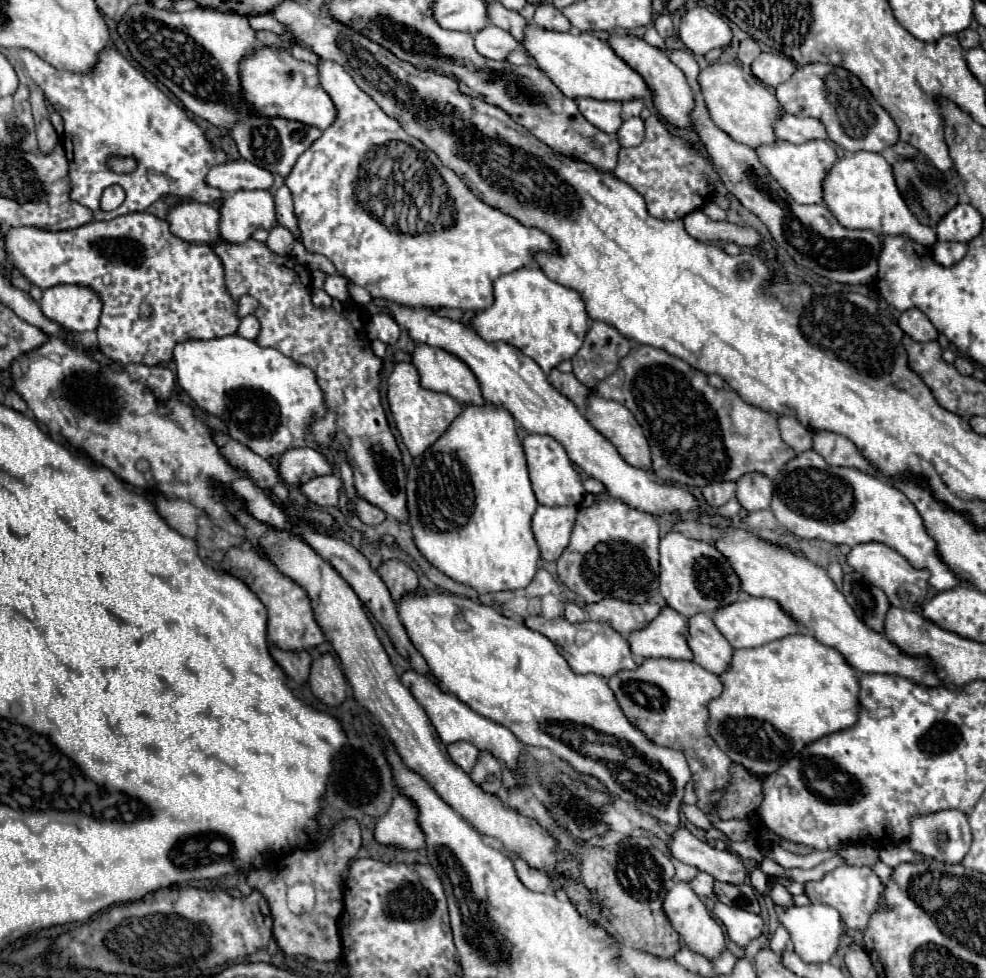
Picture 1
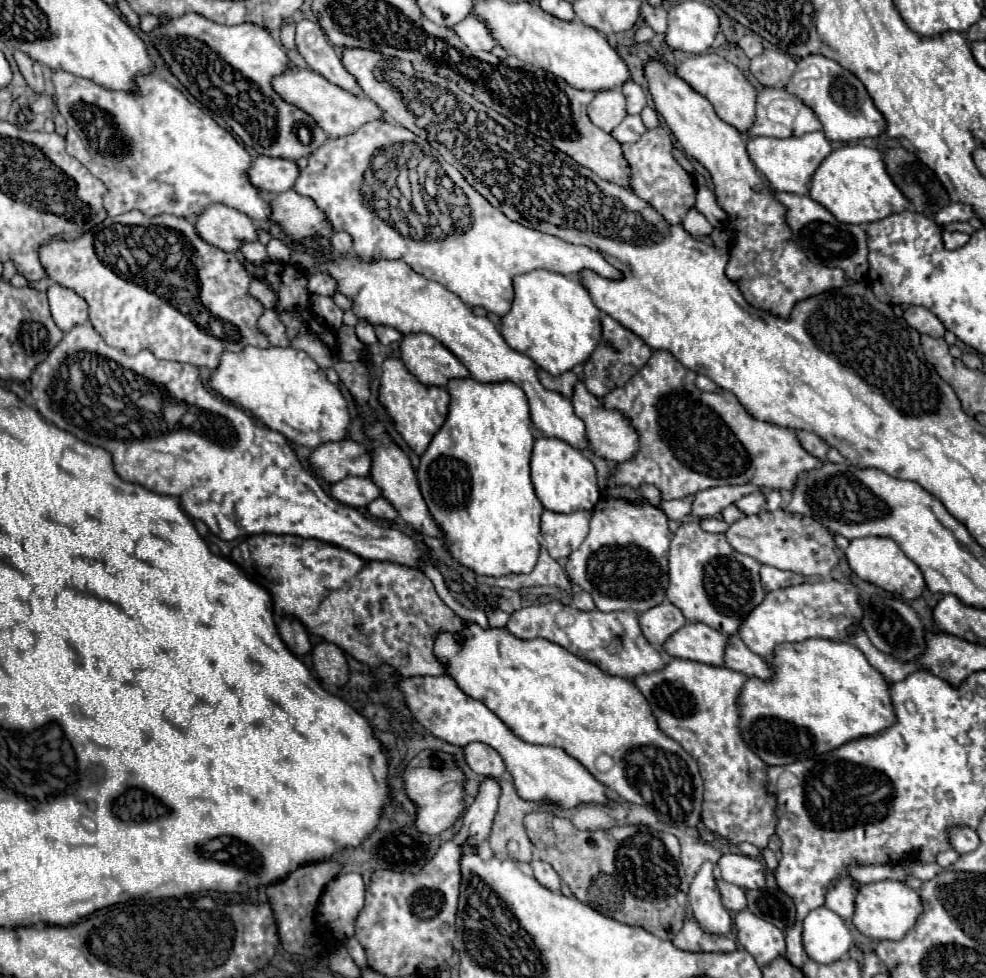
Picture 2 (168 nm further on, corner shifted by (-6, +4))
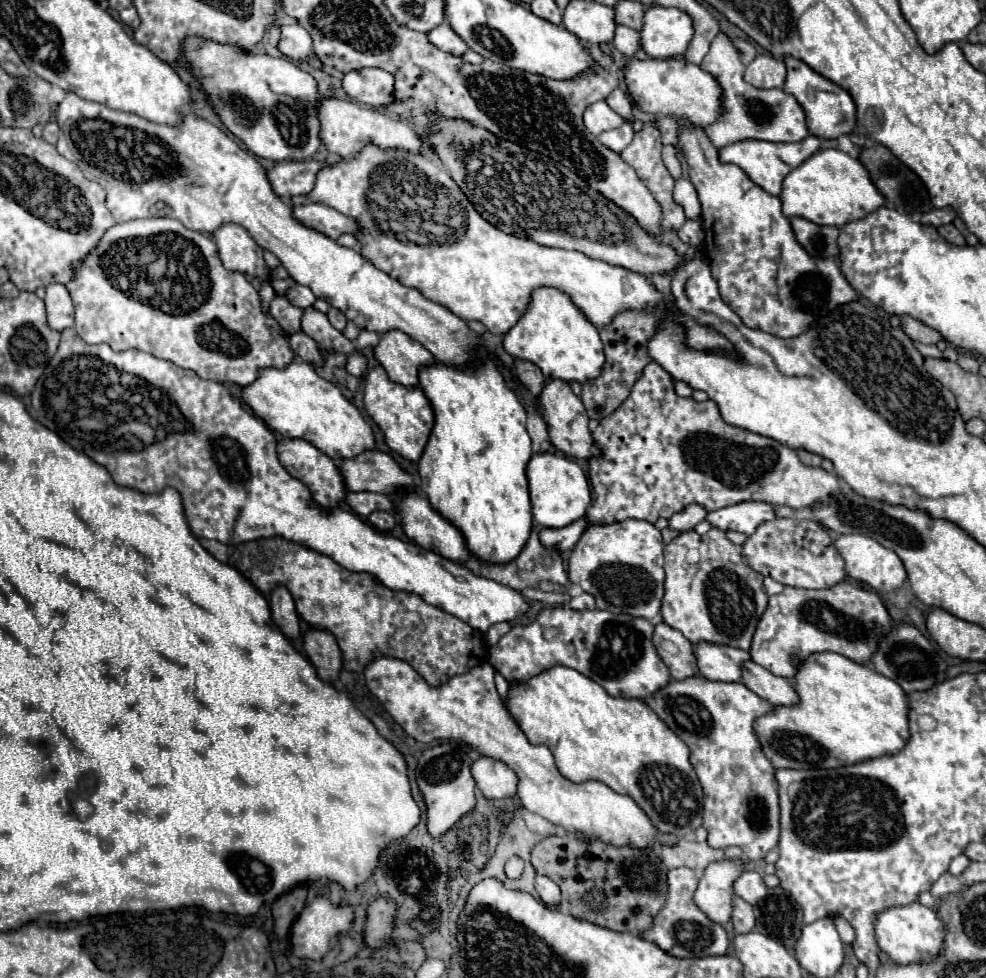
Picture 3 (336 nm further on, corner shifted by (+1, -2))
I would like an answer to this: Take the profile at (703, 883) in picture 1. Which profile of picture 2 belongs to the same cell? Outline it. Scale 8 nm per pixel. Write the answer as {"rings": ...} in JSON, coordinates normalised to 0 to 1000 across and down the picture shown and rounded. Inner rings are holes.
{"rings":[[[727,900],[725,906],[727,906],[727,912],[731,914],[731,922],[733,922],[733,926],[735,926],[737,930],[741,930],[741,933],[752,933],[752,930],[756,930],[758,920],[756,920],[756,912],[754,912],[749,906],[739,904],[739,902],[735,902],[735,900]]]}

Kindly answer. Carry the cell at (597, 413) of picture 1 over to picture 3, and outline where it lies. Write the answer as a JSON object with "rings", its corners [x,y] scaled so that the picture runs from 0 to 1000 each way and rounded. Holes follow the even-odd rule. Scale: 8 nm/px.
{"rings":[[[556,387],[552,391],[552,397],[548,401],[548,405],[544,407],[544,415],[548,425],[552,427],[556,442],[558,442],[558,452],[570,460],[574,466],[582,466],[582,468],[600,468],[600,466],[609,466],[609,460],[604,460],[602,452],[600,452],[600,444],[596,440],[596,425],[594,425],[594,417],[590,413],[590,409],[580,403],[578,393],[572,389],[560,389]]]}

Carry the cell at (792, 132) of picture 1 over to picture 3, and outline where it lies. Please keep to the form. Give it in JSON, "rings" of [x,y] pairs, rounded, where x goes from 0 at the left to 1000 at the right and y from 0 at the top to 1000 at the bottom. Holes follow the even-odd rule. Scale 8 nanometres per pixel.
{"rings":[[[730,33],[722,41],[720,53],[714,57],[710,70],[716,72],[718,76],[722,76],[732,90],[732,102],[730,102],[732,115],[720,129],[712,131],[726,151],[734,151],[734,149],[738,149],[742,145],[751,145],[751,143],[811,145],[819,139],[815,112],[811,110],[807,100],[797,96],[793,90],[773,92],[773,90],[765,90],[763,86],[755,84],[755,65],[751,63],[751,55],[742,47],[742,43],[738,41],[736,35]]]}

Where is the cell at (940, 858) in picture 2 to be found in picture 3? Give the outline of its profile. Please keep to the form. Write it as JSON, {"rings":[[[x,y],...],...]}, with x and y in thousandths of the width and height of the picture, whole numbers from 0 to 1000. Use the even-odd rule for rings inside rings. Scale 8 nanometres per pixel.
{"rings":[[[976,873],[976,875],[970,875],[970,877],[963,881],[963,894],[966,894],[966,896],[974,896],[974,894],[982,888],[982,883],[984,883],[984,877],[980,877],[978,873]]]}

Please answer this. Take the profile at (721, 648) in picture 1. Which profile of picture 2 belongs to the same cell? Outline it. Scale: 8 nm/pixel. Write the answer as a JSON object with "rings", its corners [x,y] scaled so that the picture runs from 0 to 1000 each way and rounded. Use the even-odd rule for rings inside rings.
{"rings":[[[747,648],[737,650],[735,681],[745,685],[745,687],[752,687],[756,691],[768,691],[768,693],[780,693],[782,691],[782,683],[776,677],[776,673],[762,667]]]}

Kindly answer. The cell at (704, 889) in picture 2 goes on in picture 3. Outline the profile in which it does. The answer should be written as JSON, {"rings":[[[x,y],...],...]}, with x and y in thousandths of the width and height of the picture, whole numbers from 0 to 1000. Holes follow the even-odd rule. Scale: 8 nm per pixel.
{"rings":[[[730,879],[722,881],[704,914],[706,926],[722,939],[722,943],[736,945],[742,935],[742,920],[744,920],[744,902],[751,894],[757,892],[755,879]]]}

